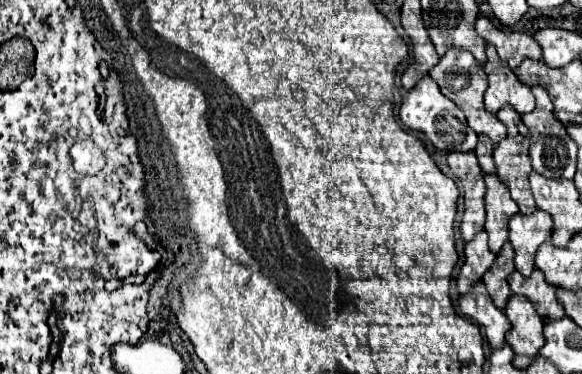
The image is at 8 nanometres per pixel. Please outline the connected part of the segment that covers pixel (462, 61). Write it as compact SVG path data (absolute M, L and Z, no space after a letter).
M448 48L448 52L440 58L440 62L428 72L436 84L440 86L442 94L446 98L450 98L464 114L466 114L466 120L468 120L468 126L478 132L478 134L486 134L490 136L490 140L494 144L498 144L504 136L506 136L506 128L504 124L498 120L498 116L492 116L492 112L488 112L484 108L484 102L482 102L482 94L488 86L488 80L486 80L486 74L484 74L484 68L478 60L474 60L474 56L466 50L466 48Z

